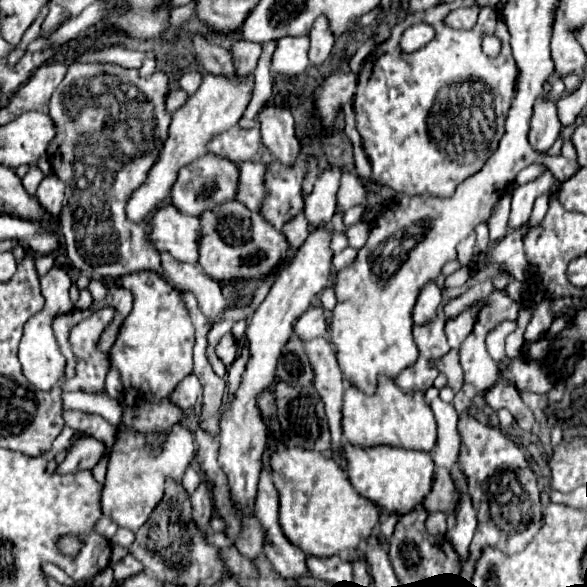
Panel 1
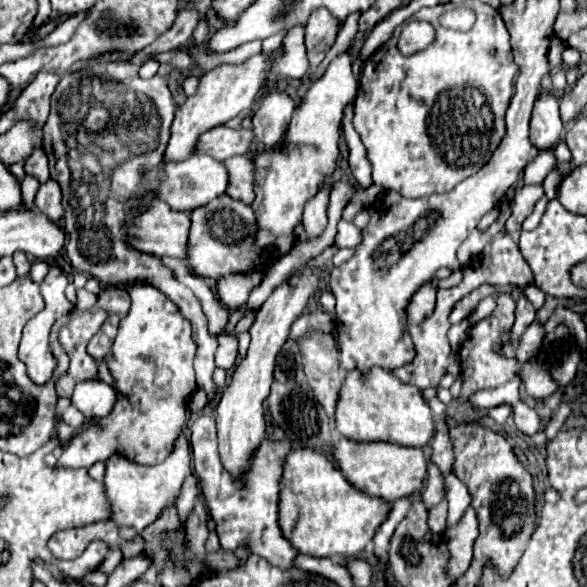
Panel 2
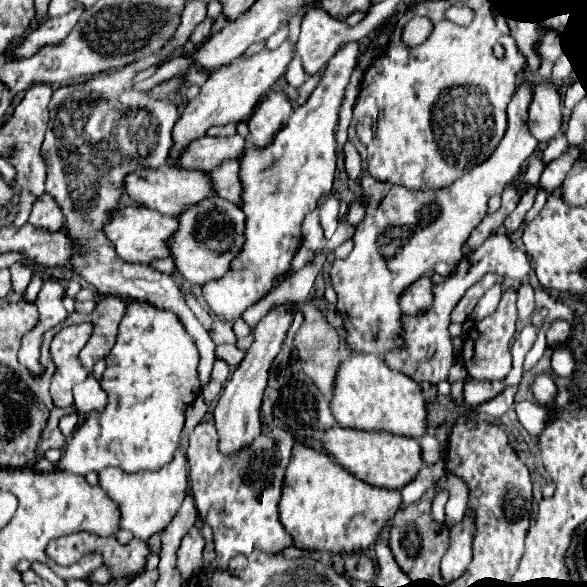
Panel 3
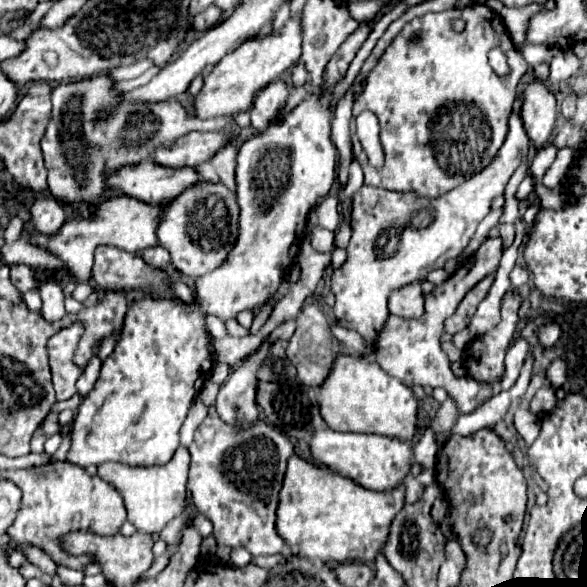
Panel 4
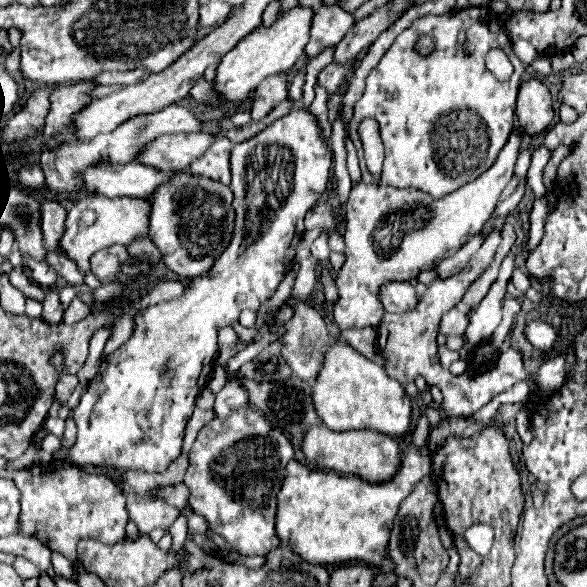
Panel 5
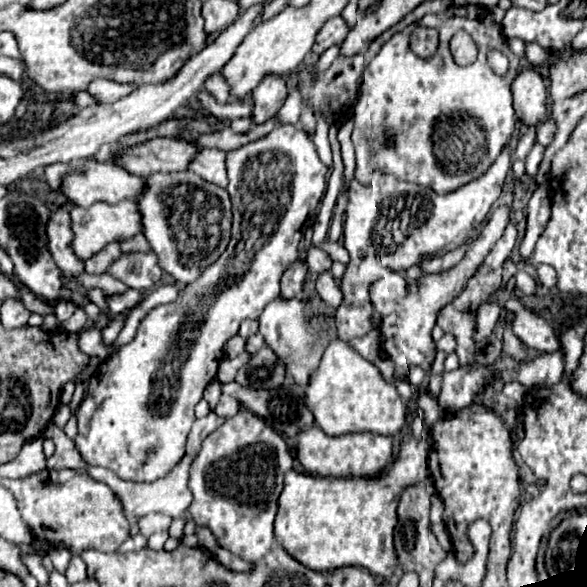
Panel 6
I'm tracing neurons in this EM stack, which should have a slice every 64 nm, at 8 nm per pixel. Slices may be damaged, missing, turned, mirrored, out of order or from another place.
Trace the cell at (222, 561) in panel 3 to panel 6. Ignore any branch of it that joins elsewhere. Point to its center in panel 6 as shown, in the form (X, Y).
(236, 481)

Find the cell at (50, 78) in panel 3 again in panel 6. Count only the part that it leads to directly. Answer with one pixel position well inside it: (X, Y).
(140, 30)

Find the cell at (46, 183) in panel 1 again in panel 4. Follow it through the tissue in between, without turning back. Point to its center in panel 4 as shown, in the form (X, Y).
(48, 215)

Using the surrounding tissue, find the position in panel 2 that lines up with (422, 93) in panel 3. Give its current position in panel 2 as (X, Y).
(420, 100)

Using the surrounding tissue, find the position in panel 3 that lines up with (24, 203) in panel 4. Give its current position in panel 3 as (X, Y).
(22, 210)

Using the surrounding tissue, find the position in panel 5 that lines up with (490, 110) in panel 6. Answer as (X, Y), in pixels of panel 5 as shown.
(491, 115)

